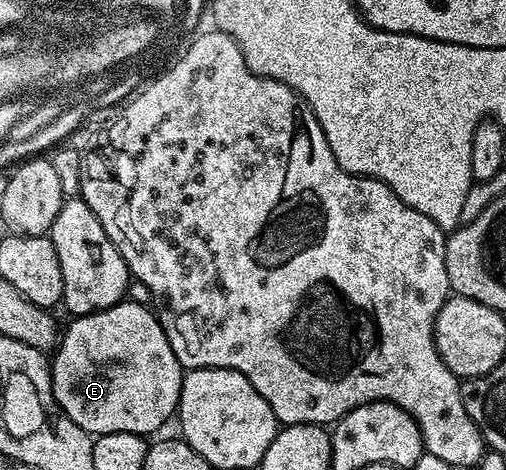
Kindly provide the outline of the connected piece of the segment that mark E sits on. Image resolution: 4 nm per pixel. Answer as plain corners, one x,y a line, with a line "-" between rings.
123,301
112,305
103,311
97,311
91,315
80,315
71,318
70,324
65,324
64,330
61,332
58,345
52,352
52,362
50,363
50,380
52,381
52,389
56,401
60,405
60,409
68,417
72,417
72,421
76,421
76,425
80,425
80,429
84,429
91,437
99,435
107,435
108,433
136,433
143,437
150,437
153,431
158,431
166,422
171,422
172,416
178,410
178,398
182,392
182,377
184,368
182,362
176,357
176,353
172,353
172,345
168,341
168,337
164,333
164,329
160,325
157,314
149,306
141,307
138,303
130,303
131,301

